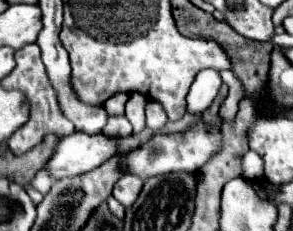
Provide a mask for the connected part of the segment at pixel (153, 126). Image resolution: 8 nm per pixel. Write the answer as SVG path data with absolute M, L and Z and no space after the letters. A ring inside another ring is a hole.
M148 100L148 104L146 104L146 128L156 132L156 130L164 128L166 122L168 122L168 118L166 118L162 104L158 104L156 100Z

